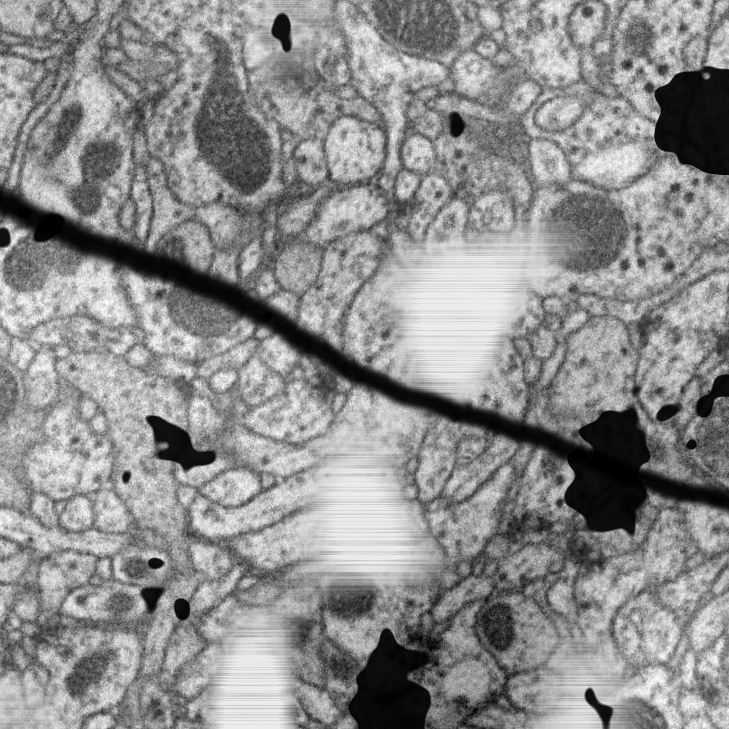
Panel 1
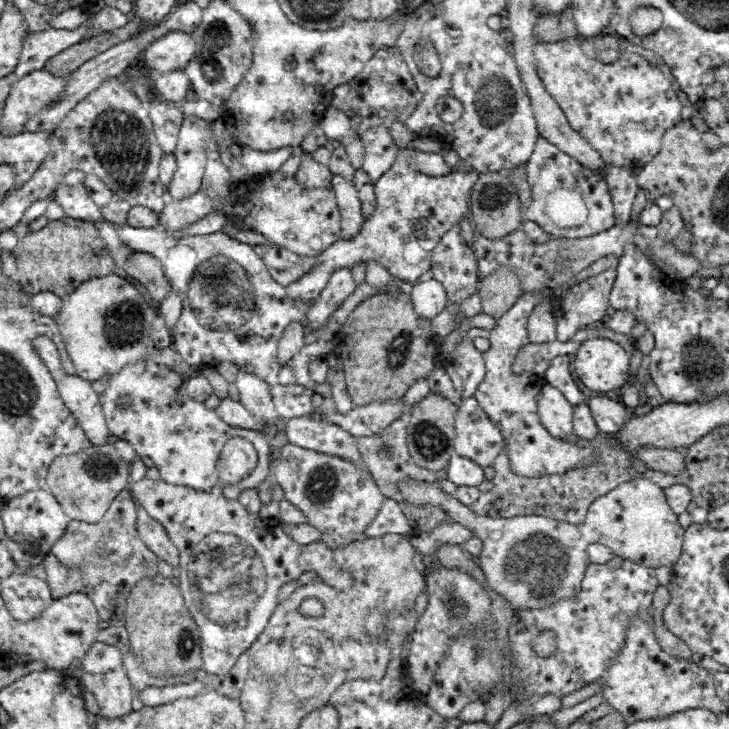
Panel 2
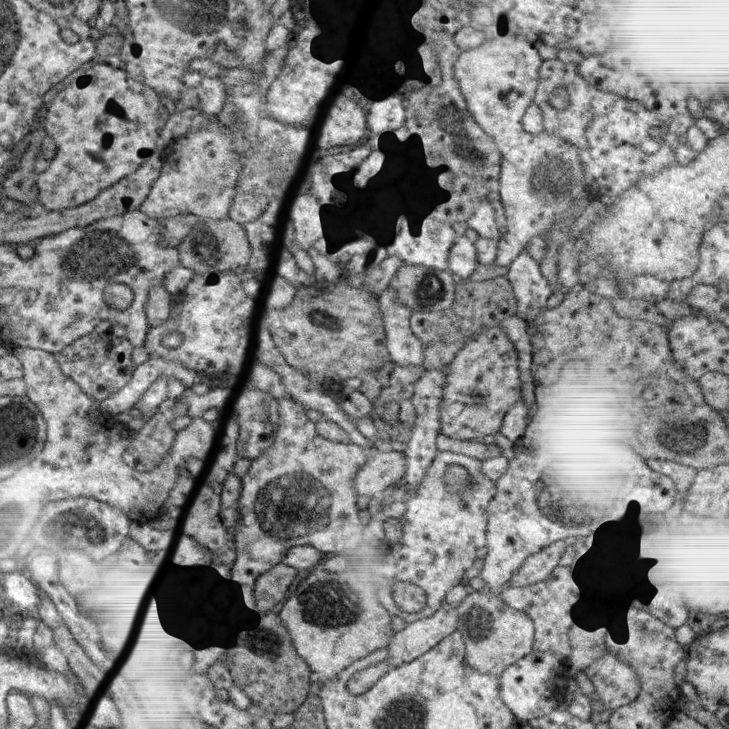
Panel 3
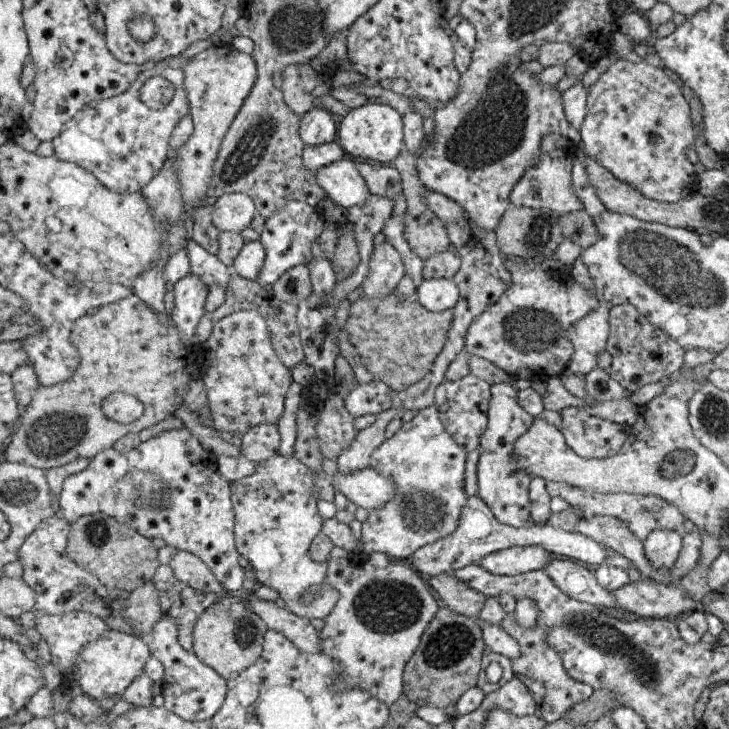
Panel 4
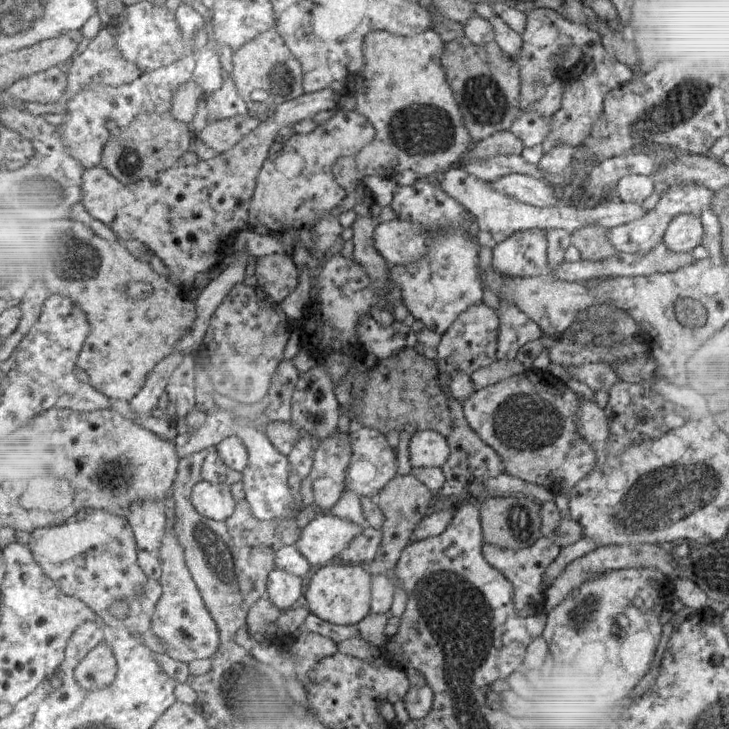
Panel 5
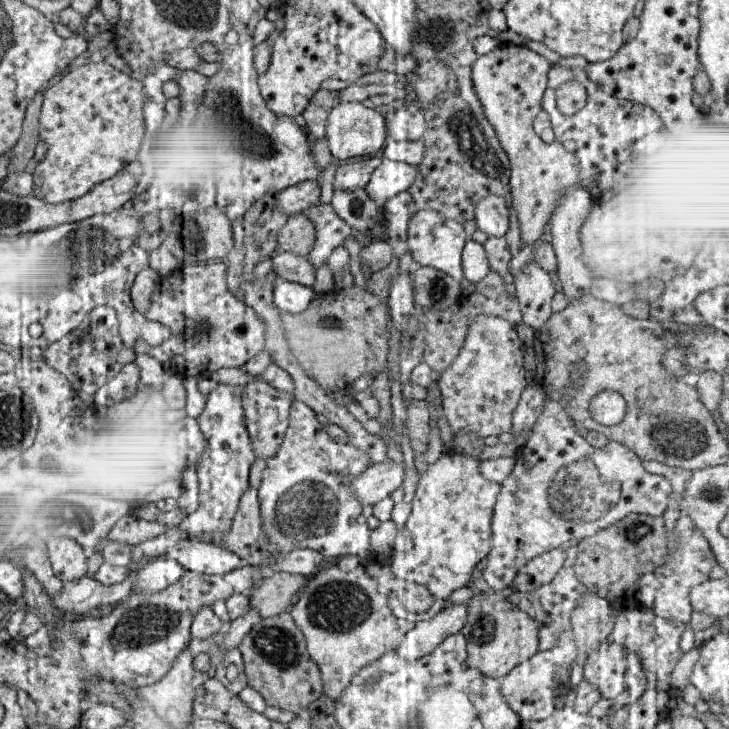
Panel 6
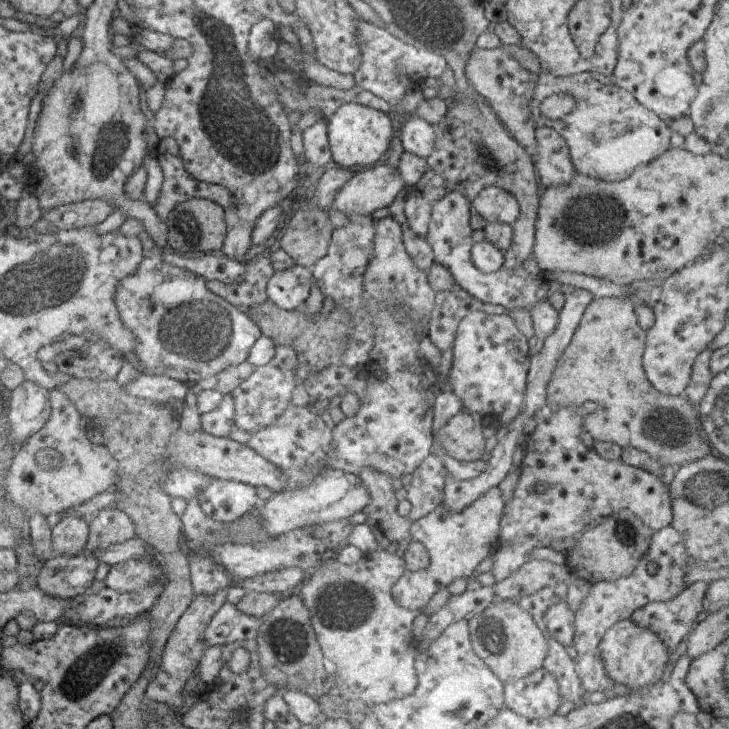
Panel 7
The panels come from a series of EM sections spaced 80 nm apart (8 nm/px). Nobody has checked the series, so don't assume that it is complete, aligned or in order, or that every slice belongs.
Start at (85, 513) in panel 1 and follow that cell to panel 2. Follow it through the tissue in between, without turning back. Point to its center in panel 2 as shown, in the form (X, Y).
(173, 51)

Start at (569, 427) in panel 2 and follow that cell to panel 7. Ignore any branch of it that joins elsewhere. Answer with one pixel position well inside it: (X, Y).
(375, 187)

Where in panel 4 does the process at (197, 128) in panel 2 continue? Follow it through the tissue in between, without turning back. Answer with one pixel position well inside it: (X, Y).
(516, 561)

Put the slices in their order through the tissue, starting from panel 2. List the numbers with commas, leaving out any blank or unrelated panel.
2, 3, 6, 4, 5, 7, 1

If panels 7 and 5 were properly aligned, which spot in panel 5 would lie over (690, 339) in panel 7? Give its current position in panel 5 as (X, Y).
(39, 344)

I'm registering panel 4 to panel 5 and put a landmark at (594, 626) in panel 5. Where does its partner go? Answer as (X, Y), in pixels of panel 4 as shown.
(628, 138)

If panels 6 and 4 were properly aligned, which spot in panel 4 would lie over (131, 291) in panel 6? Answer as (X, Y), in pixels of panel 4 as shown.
(597, 291)

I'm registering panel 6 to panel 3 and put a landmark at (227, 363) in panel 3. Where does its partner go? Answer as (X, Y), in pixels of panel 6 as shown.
(209, 355)

